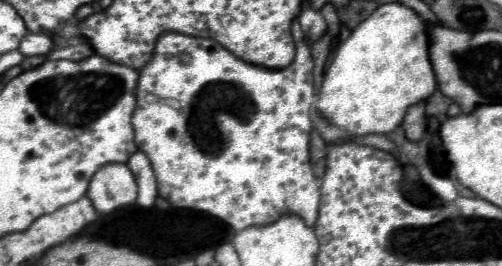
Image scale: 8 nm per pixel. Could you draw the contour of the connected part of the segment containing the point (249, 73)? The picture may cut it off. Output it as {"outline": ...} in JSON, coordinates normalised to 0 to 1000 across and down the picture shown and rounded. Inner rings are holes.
{"outline":[[[594,68],[580,86],[590,222],[558,267],[534,267],[470,222],[426,147],[363,124],[327,124],[311,154],[303,222],[275,267],[271,417],[263,432],[267,530],[303,613],[315,733],[347,778],[418,801],[466,868],[498,846],[530,846],[562,801],[582,801],[625,853],[637,703],[618,620],[618,425],[625,410],[622,207]]]}

